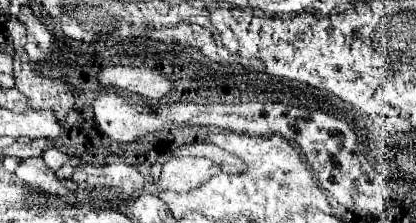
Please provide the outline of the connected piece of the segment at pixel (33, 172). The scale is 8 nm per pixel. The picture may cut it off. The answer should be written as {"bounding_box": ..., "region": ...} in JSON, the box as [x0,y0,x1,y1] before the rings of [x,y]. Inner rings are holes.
{"bounding_box":[16,156,66,194],"region":[[[34,156],[34,158],[22,160],[18,164],[18,168],[16,168],[16,176],[24,184],[36,186],[36,188],[40,188],[40,190],[45,192],[52,192],[52,194],[64,194],[66,192],[66,184],[56,178],[54,170],[50,170],[46,166],[42,156]]]}

